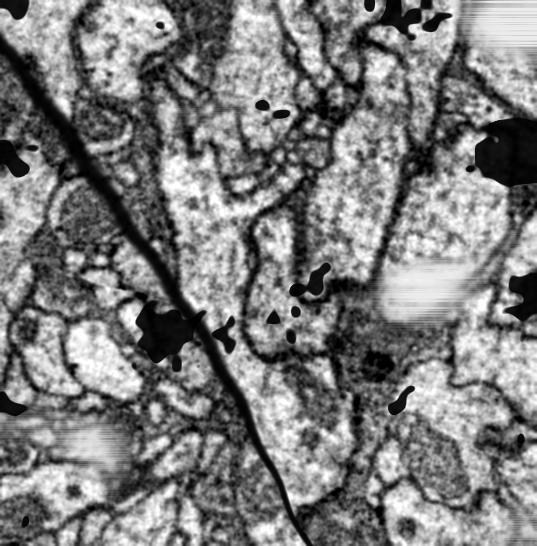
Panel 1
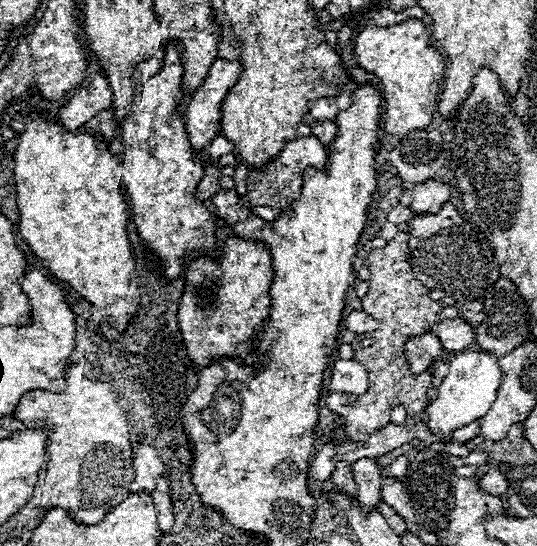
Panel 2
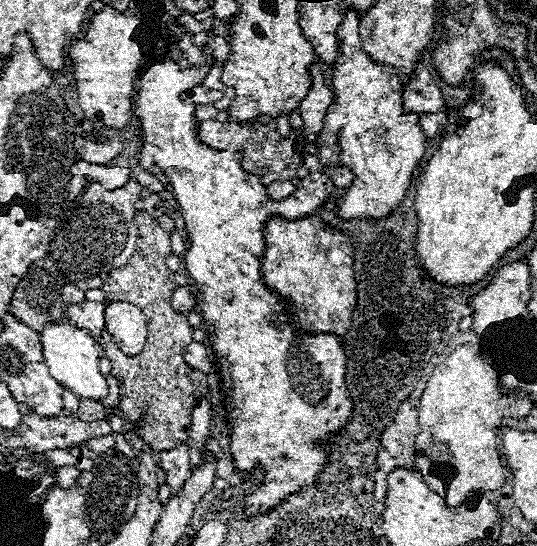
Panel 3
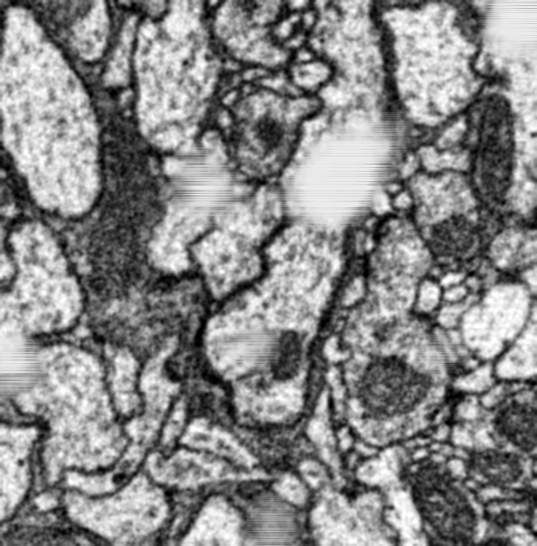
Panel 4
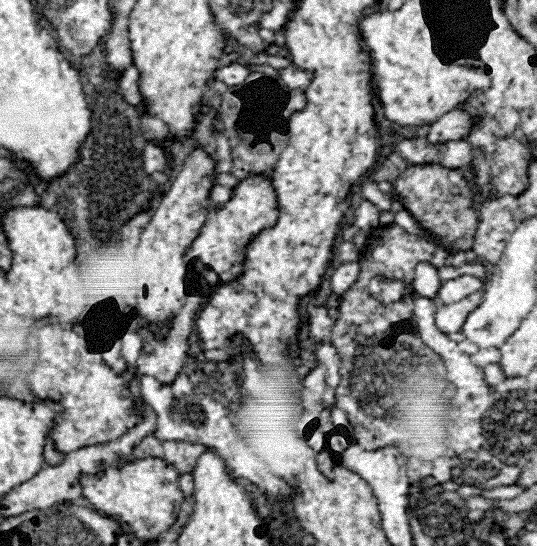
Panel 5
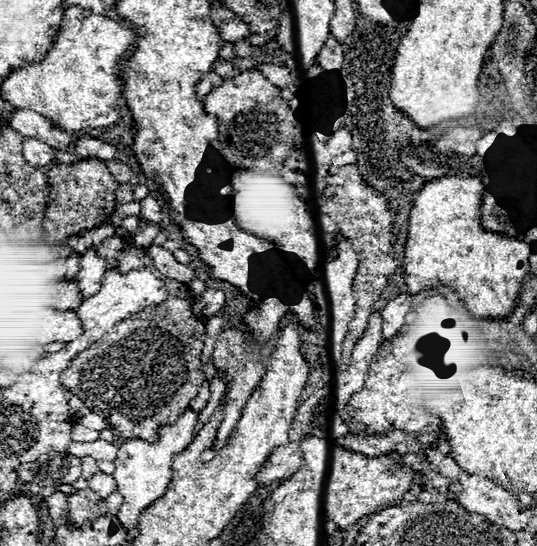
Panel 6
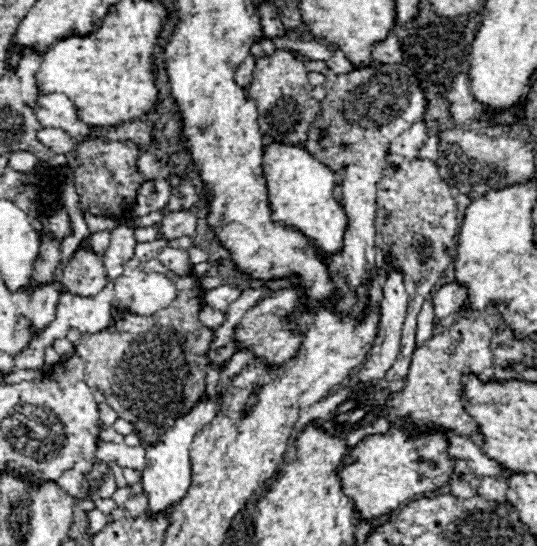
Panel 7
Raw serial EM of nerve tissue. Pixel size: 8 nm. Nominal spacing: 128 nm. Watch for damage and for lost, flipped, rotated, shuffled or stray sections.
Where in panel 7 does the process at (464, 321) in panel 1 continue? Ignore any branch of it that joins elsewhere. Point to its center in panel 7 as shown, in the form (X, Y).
(495, 254)

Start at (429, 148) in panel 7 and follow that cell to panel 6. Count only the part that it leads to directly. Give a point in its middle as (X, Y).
(350, 158)

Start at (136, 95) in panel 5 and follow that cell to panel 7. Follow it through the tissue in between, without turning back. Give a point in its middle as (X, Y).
(388, 52)

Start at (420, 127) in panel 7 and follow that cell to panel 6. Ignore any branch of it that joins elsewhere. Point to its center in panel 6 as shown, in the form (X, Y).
(339, 143)

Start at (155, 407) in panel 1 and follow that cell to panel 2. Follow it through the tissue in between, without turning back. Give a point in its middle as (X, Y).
(397, 469)

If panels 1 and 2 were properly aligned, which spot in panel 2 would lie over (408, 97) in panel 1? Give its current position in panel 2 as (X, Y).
(129, 110)

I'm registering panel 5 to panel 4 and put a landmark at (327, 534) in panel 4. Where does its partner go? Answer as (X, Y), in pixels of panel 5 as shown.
(329, 544)

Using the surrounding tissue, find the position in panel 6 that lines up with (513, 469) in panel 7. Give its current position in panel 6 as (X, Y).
(474, 473)

